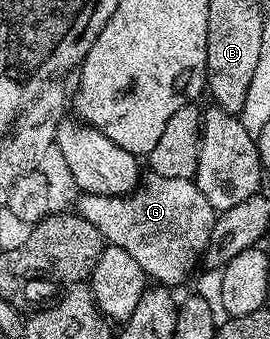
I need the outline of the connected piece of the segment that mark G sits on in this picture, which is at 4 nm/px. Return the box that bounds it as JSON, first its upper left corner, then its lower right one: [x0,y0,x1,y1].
[77,175,216,287]

